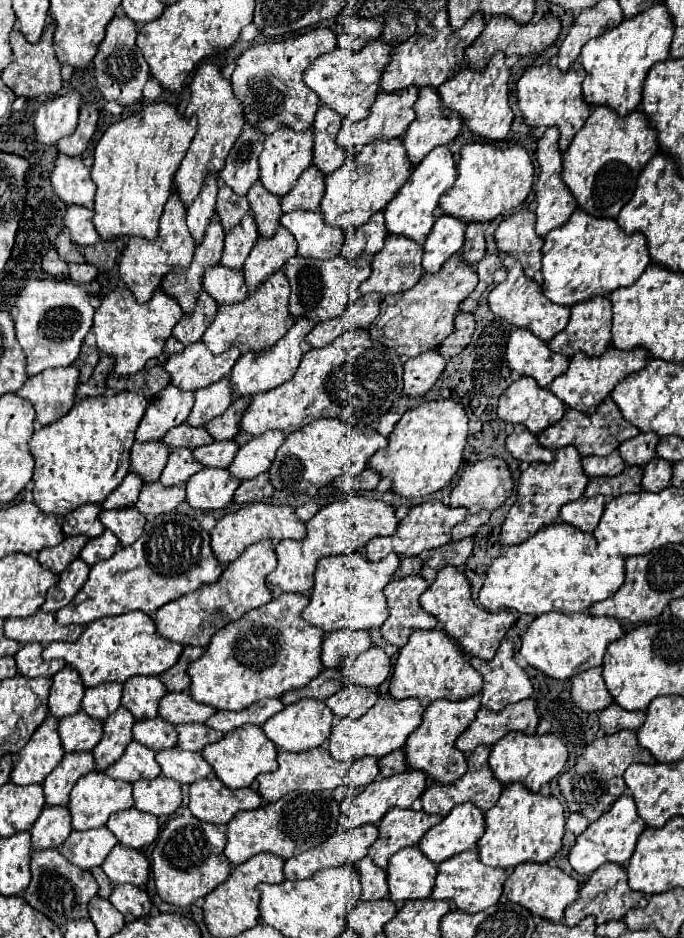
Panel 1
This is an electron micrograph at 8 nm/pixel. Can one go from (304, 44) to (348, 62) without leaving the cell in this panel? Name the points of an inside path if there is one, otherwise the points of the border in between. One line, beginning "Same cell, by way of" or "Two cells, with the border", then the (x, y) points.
Two cells, with the border (321, 106), (318, 95), (306, 85), (304, 73), (318, 57), (335, 51), (337, 47)

